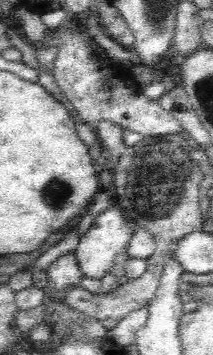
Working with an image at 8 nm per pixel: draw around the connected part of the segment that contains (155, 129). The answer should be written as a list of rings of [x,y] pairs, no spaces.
[[[57,29],[47,33],[43,43],[57,45],[59,51],[49,71],[63,95],[69,99],[82,121],[97,126],[101,121],[117,124],[122,130],[130,129],[143,137],[181,134],[184,127],[170,113],[165,112],[158,99],[149,99],[142,94],[142,88],[135,81],[130,68],[118,66],[107,56],[93,54],[90,43],[85,41],[83,31]]]

